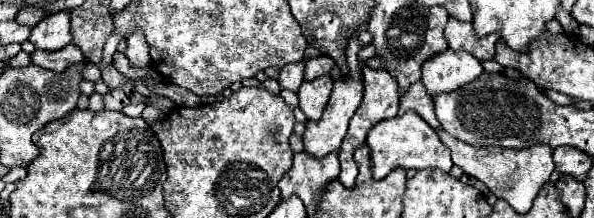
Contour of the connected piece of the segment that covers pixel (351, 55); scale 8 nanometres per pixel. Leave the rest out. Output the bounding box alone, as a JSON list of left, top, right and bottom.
[347,36,361,70]

